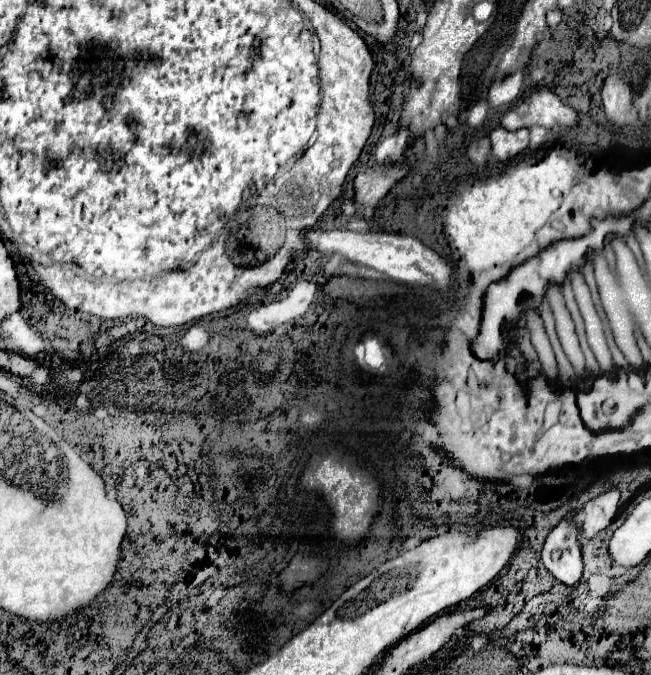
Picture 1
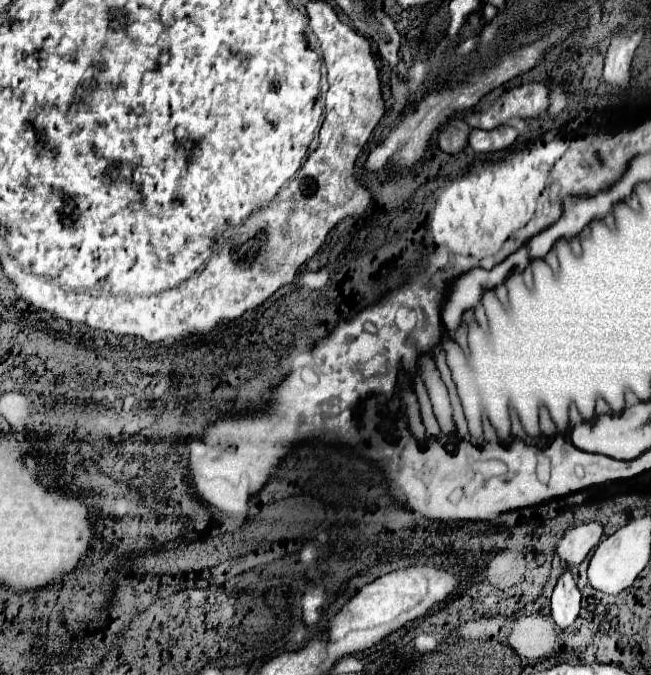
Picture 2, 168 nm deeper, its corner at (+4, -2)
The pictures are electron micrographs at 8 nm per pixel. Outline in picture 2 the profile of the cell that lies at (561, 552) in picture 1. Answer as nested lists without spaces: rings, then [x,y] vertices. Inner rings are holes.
[[[563,566],[563,572],[551,596],[551,614],[561,628],[567,628],[577,618],[579,608],[581,608],[581,592],[575,584],[571,568]]]

